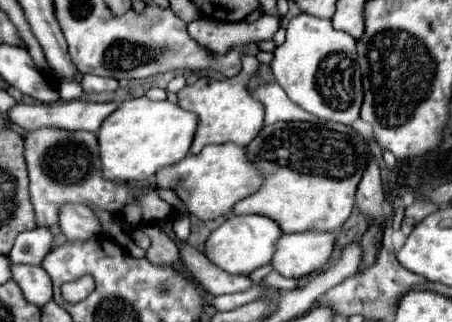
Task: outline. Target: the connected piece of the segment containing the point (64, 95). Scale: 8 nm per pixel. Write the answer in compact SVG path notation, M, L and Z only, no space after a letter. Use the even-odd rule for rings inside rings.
M61 82L59 84L59 94L61 94L61 100L79 100L79 98L83 98L83 90L75 82Z

